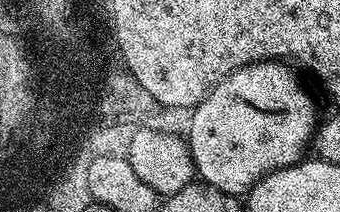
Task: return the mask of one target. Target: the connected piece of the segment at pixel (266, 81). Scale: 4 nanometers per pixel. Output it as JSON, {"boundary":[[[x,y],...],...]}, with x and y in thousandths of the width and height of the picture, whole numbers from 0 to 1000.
{"boundary":[[[732,292],[726,311],[712,311],[703,330],[682,335],[668,368],[650,368],[606,439],[603,472],[568,505],[565,533],[556,542],[562,557],[553,684],[559,698],[559,750],[568,755],[579,835],[591,854],[612,863],[624,887],[647,887],[647,906],[659,906],[662,915],[712,925],[735,901],[782,821],[800,816],[821,783],[853,783],[862,764],[879,759],[891,741],[888,703],[897,689],[903,703],[906,675],[915,665],[929,608],[929,552],[924,557],[924,481],[912,467],[909,434],[876,392],[876,368],[862,340],[868,344],[850,307],[829,292]]]}

